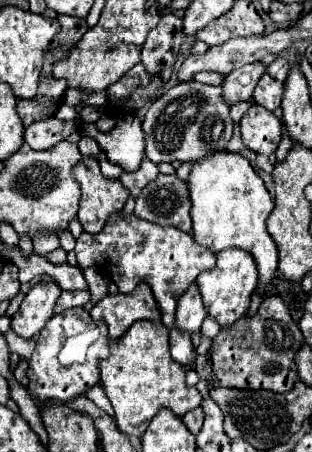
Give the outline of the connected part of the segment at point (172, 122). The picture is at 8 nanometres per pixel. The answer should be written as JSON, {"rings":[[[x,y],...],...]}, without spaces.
{"rings":[[[180,83],[170,87],[160,95],[148,109],[142,131],[146,137],[146,157],[152,163],[162,161],[198,161],[208,155],[226,151],[232,137],[232,119],[228,115],[230,107],[220,97],[220,87],[210,87],[202,83]]]}

